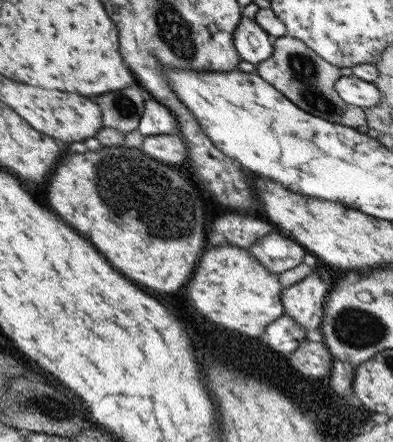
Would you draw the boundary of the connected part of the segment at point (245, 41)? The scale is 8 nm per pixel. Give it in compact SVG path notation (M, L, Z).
M240 16L240 22L236 23L232 42L241 60L254 66L266 60L273 49L272 38L246 16Z

